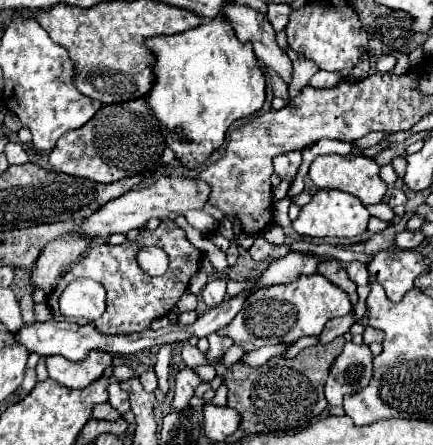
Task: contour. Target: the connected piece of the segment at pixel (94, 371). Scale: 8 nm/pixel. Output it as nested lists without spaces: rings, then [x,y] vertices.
[[[95,353],[95,355],[87,355],[87,359],[77,363],[55,355],[55,357],[47,357],[45,361],[51,379],[55,379],[57,383],[69,389],[83,389],[105,375],[105,371],[113,365],[113,355]]]

